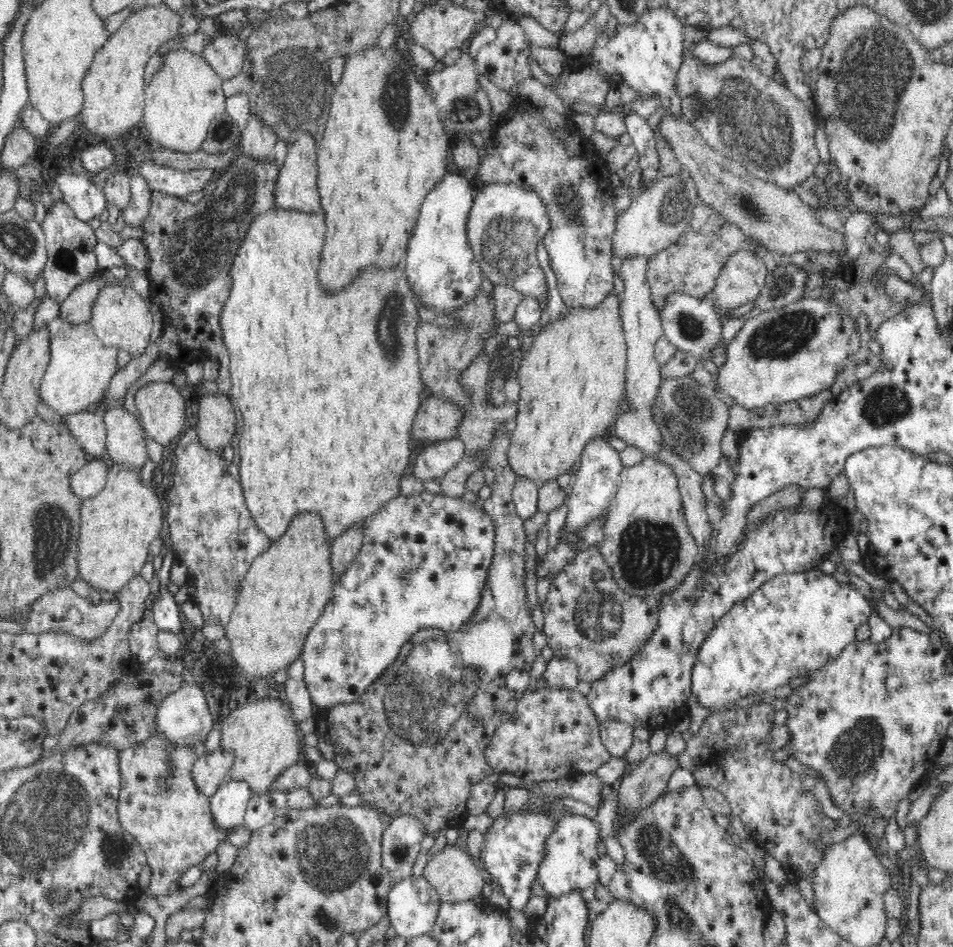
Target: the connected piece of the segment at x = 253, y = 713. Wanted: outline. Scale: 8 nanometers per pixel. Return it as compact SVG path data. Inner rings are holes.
M266 697L244 704L228 714L220 723L220 748L234 755L229 772L231 780L246 781L253 796L270 794L274 781L300 760L302 736L289 705Z

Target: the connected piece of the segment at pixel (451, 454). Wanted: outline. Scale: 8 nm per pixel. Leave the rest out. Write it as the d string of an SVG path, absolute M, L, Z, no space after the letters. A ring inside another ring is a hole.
M458 437L429 442L415 460L413 476L422 481L444 477L466 456L464 443Z

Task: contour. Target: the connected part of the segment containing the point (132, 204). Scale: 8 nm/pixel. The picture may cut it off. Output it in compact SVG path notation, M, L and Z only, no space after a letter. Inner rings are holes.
M138 174L130 179L132 196L130 197L128 206L120 212L115 212L113 217L121 217L124 227L142 226L144 218L146 218L150 206L151 189L146 179Z

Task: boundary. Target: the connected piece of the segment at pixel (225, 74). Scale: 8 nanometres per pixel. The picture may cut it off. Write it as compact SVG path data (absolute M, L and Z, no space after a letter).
M218 34L204 50L203 58L222 80L228 80L240 74L247 50L247 42Z

